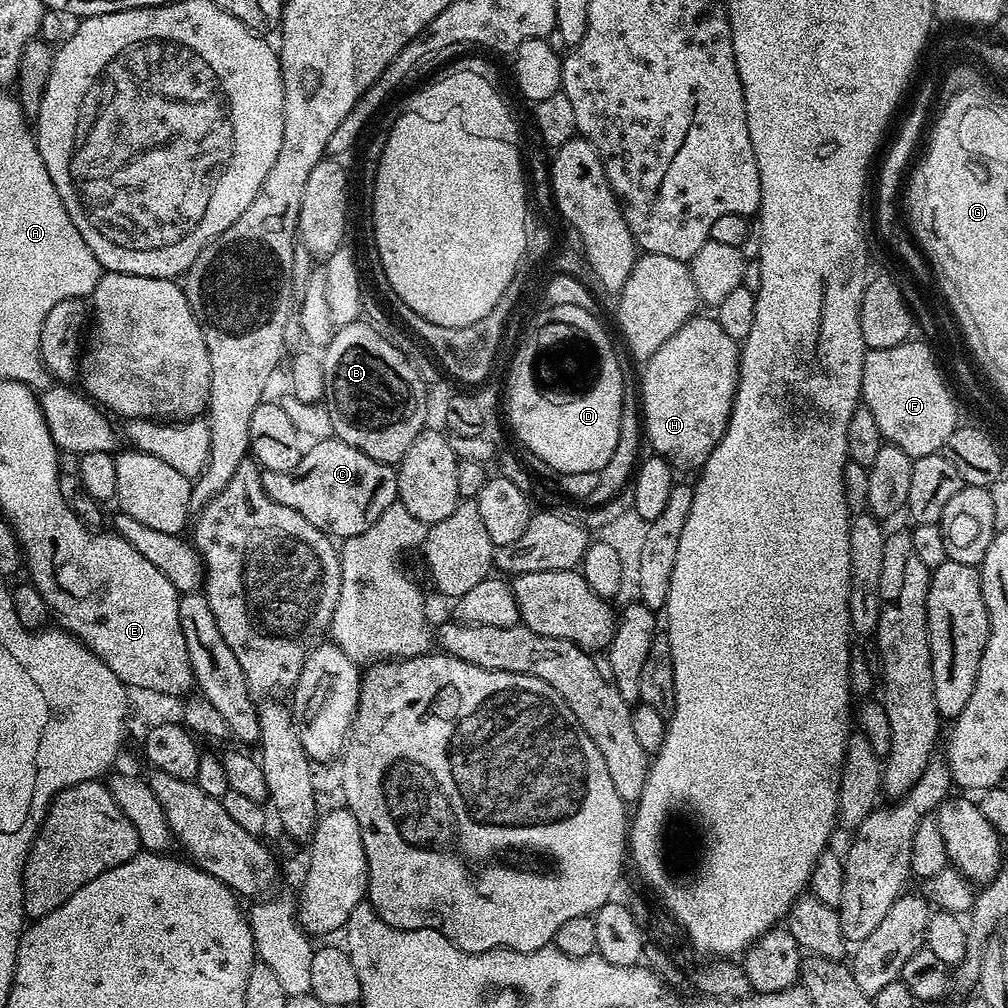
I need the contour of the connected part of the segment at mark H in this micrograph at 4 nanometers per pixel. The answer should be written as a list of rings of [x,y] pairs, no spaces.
[[[697,314],[687,320],[649,358],[642,368],[639,395],[642,397],[642,432],[652,443],[651,451],[672,465],[673,469],[699,470],[718,446],[732,413],[736,387],[740,381],[741,345],[711,315]]]

